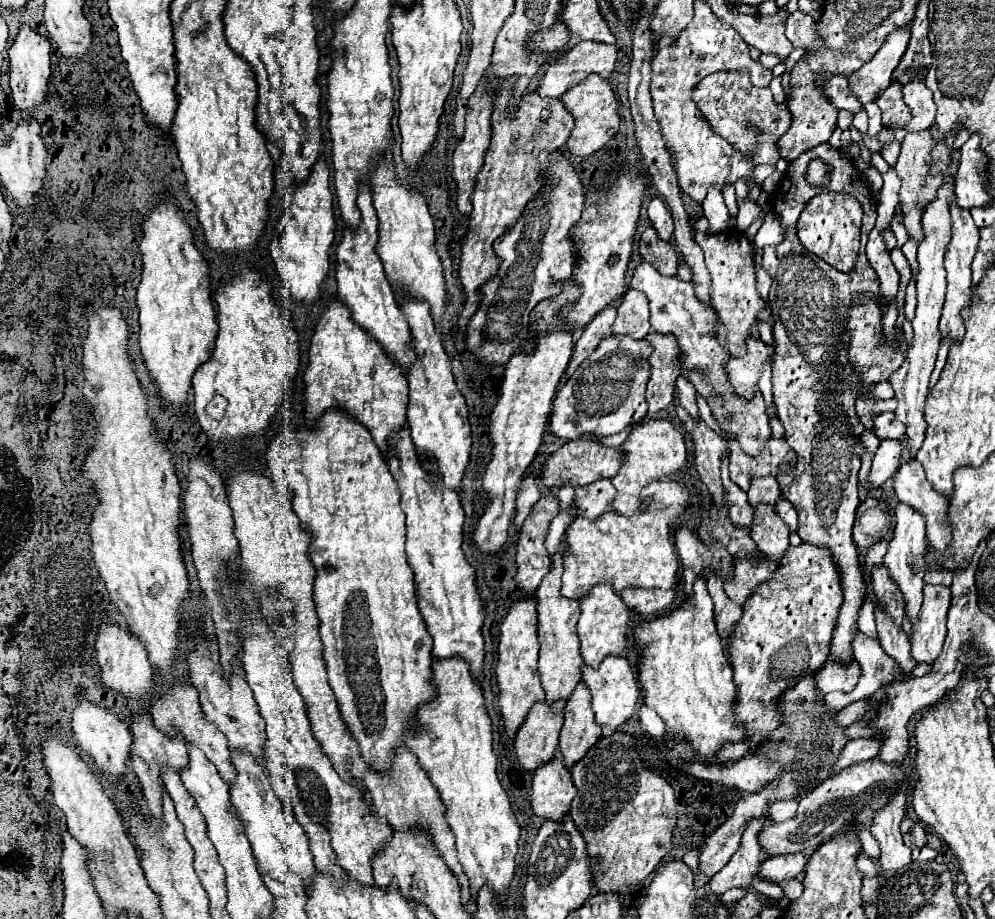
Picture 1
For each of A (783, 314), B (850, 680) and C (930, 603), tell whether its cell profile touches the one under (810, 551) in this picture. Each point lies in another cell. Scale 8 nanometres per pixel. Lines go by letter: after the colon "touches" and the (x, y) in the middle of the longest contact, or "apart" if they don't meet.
A: touches (840, 586)
B: touches (822, 667)
C: apart

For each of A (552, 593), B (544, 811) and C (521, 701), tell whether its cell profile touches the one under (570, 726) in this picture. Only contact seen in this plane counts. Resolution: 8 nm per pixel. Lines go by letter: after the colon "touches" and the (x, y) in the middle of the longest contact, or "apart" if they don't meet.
A: touches (573, 691)
B: touches (562, 761)
C: apart

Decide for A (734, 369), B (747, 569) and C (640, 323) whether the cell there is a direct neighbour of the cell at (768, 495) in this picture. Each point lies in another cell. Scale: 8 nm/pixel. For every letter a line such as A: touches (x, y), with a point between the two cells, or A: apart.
A: apart
B: apart
C: apart

